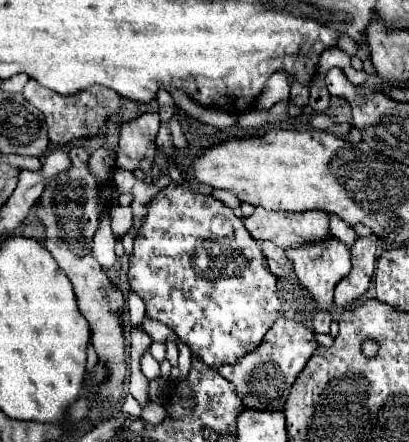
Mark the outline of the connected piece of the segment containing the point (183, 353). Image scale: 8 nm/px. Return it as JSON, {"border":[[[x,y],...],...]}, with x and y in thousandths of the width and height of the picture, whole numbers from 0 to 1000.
{"border":[[[430,776],[430,781],[435,781],[435,794],[440,794],[440,826],[435,826],[440,848],[435,853],[455,853],[460,830],[465,830],[465,812],[469,812],[469,799],[465,799],[465,790],[455,781],[440,781],[440,776]]]}

